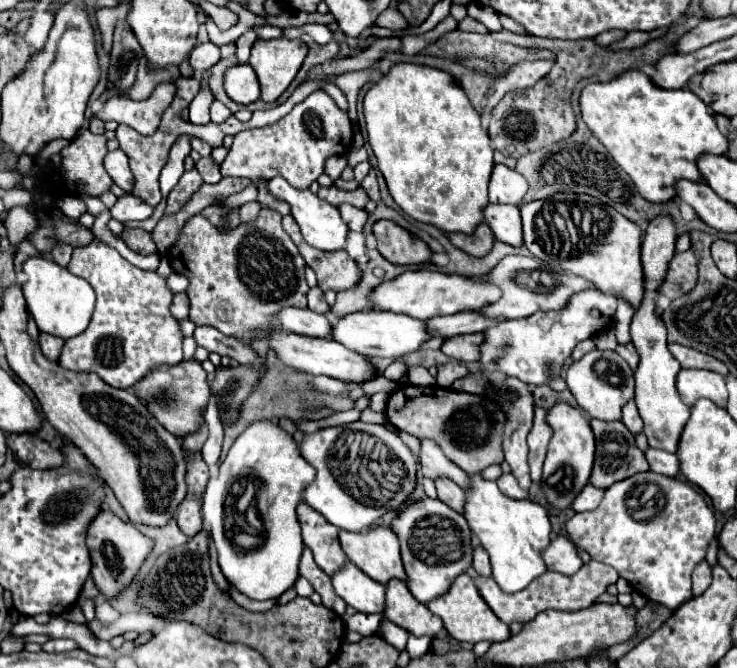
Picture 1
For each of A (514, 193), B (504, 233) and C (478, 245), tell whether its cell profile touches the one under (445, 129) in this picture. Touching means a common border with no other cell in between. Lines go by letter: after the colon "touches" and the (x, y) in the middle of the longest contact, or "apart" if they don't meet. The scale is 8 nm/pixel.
A: touches (488, 183)
B: touches (483, 212)
C: touches (466, 234)

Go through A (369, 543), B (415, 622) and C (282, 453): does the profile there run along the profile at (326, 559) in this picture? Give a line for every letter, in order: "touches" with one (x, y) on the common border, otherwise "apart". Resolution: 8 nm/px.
A: touches (341, 545)
B: apart
C: touches (299, 523)

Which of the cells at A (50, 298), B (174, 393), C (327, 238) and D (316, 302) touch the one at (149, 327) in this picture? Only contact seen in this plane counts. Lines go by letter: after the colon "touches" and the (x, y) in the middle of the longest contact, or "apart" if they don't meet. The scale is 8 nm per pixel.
A: touches (92, 312)
B: touches (154, 368)
C: apart
D: apart

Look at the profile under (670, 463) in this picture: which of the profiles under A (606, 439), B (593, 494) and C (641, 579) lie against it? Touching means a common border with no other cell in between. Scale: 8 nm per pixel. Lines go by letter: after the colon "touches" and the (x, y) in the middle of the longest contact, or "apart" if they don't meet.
A: touches (647, 461)
B: apart
C: touches (662, 474)

